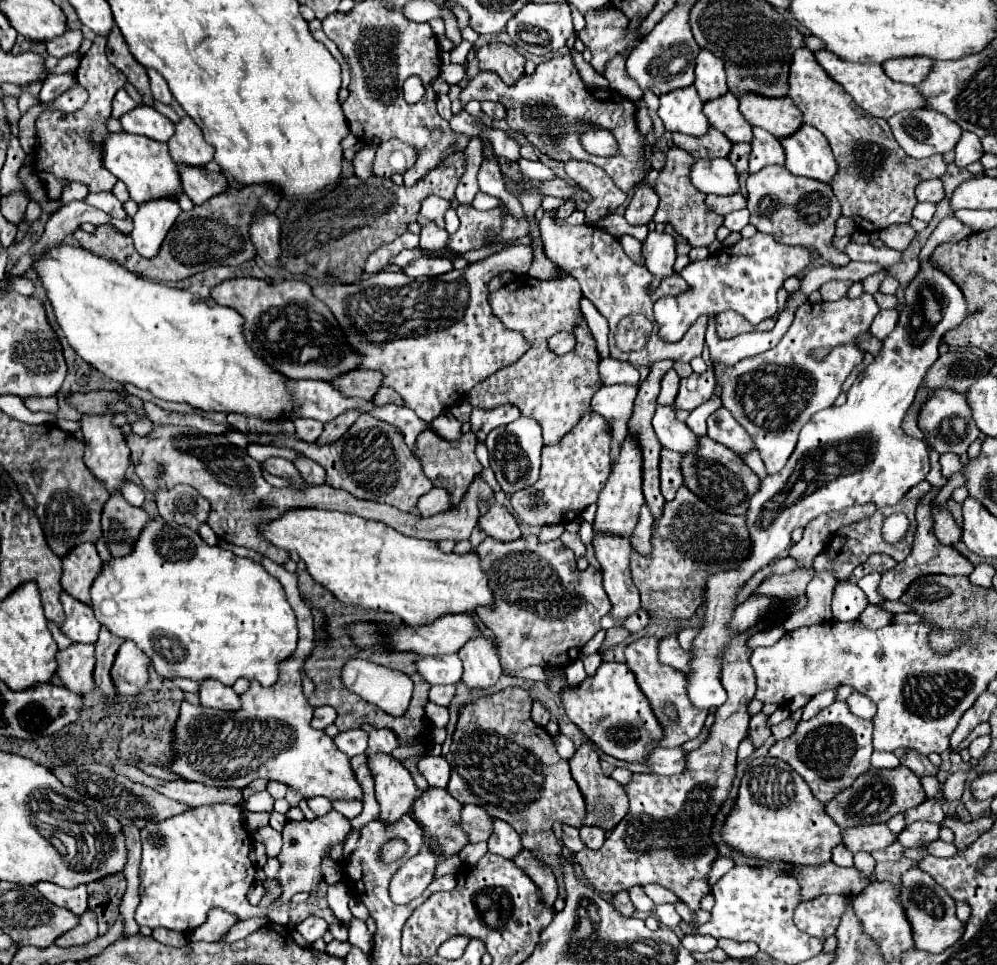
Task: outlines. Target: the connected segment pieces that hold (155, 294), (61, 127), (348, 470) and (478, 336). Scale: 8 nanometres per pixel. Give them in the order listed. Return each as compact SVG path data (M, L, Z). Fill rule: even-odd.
M66 241L38 253L32 269L52 303L56 321L64 331L68 345L88 365L112 381L132 383L138 389L152 391L152 395L160 399L188 403L204 411L238 411L262 419L292 415L292 399L284 387L284 377L266 367L266 363L246 345L242 337L242 317L234 309L218 303L212 307L190 291L142 279L116 259L100 257L84 247L68 245Z
M96 37L90 51L82 57L80 61L80 67L76 71L76 79L80 79L80 85L88 91L88 101L82 109L78 109L76 113L58 113L58 111L44 111L38 121L36 121L36 173L40 177L40 181L44 183L46 187L46 193L50 199L58 199L60 193L62 193L62 187L66 183L62 181L82 181L88 185L90 191L112 191L114 183L118 181L112 173L108 173L106 169L102 169L102 163L100 163L100 157L98 157L98 145L102 145L102 137L106 137L106 125L104 121L110 117L112 113L112 99L114 95L118 93L118 89L122 89L126 85L126 77L120 69L116 69L108 57L106 57L106 37Z
M362 413L338 441L326 445L320 445L318 441L308 443L304 439L298 439L296 433L246 433L246 437L250 443L296 449L326 469L328 485L344 489L360 499L396 505L400 511L414 511L418 499L432 489L432 481L424 475L420 459L410 449L406 449L402 433L394 425L380 421L368 413Z
M516 245L516 247L508 247L508 249L502 249L500 253L494 253L482 261L476 261L476 263L470 263L466 269L452 269L450 273L444 273L444 275L438 275L438 277L416 277L416 279L410 279L406 273L402 271L380 271L380 273L374 273L370 275L370 279L362 279L358 283L352 283L352 285L316 285L312 291L314 295L324 301L328 305L328 309L334 313L336 321L340 323L346 339L348 339L348 345L360 355L360 363L358 363L358 369L372 369L372 371L378 371L382 373L382 385L386 387L392 387L402 399L404 399L404 405L410 407L418 417L422 417L426 423L430 423L432 419L436 419L442 411L466 401L466 395L468 391L478 383L482 381L484 377L488 377L490 373L496 373L502 365L508 365L508 363L514 363L524 351L526 351L526 339L520 335L520 333L514 333L514 331L508 331L504 329L504 325L498 321L498 317L494 317L494 313L490 311L490 303L488 303L488 283L492 277L498 277L502 271L512 271L516 275L524 275L530 267L530 261L532 261L532 247L528 245Z

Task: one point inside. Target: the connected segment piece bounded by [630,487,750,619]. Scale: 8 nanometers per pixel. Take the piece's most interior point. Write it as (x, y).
(691, 540)

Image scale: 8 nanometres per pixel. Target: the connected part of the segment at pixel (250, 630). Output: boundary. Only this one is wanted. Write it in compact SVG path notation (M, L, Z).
M158 519L144 525L128 555L102 563L90 587L90 597L90 607L100 625L122 639L132 639L152 659L160 677L188 677L194 681L214 677L224 685L234 685L236 679L246 677L272 685L278 677L278 661L290 657L298 641L294 611L276 577L270 577L252 559L206 545L186 525L170 525Z

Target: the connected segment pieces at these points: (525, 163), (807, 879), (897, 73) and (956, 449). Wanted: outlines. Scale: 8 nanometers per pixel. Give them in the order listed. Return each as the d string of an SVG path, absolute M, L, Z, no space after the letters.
M520 159L518 161L518 165L520 165L520 171L528 177L528 179L538 179L538 181L550 181L550 179L554 179L556 177L556 173L550 169L550 167L546 167L544 163L540 163L540 161L528 161L528 159Z
M832 861L824 865L812 865L800 869L800 885L802 885L802 901L814 899L824 893L846 893L846 897L854 897L866 887L866 879L854 865L840 867Z
M898 57L884 61L882 69L894 81L918 85L918 81L922 81L922 77L930 71L930 65L932 61L928 57Z
M938 391L932 399L928 399L922 405L920 417L918 417L918 427L926 433L926 441L938 451L938 453L956 453L956 455L966 455L968 447L972 441L978 439L980 431L970 415L970 407L966 403L964 393L956 391Z

